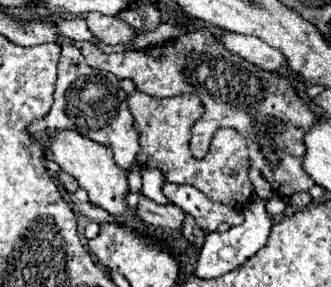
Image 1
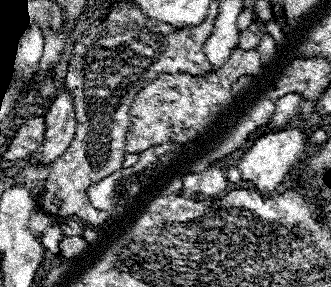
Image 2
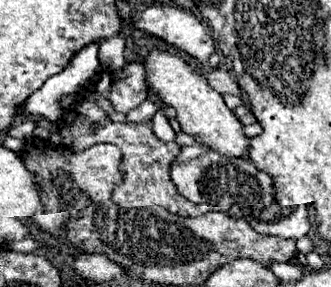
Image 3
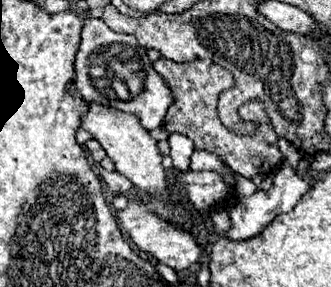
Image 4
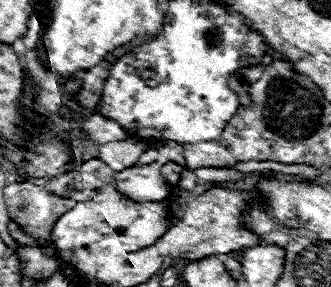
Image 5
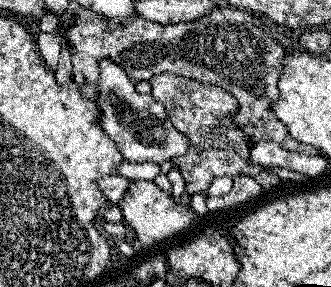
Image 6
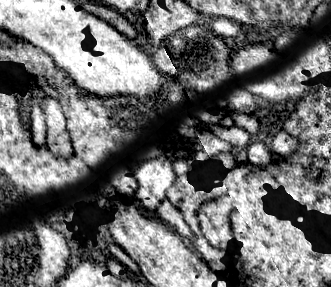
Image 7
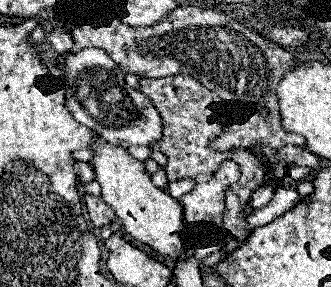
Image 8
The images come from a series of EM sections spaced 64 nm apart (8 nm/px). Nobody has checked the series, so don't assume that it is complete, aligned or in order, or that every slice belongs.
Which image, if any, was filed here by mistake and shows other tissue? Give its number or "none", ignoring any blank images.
5

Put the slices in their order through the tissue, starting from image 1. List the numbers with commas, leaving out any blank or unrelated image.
1, 4, 3, 8, 2, 6, 7

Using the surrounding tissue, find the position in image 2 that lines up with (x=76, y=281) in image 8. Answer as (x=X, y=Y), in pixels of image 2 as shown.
(x=279, y=223)

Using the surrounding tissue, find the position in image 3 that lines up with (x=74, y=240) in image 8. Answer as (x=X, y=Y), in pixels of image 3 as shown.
(x=242, y=45)

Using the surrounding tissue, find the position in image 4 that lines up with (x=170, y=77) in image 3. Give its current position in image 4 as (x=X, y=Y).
(x=168, y=197)

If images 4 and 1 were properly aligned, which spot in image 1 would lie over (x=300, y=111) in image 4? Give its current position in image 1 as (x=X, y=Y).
(x=277, y=147)

